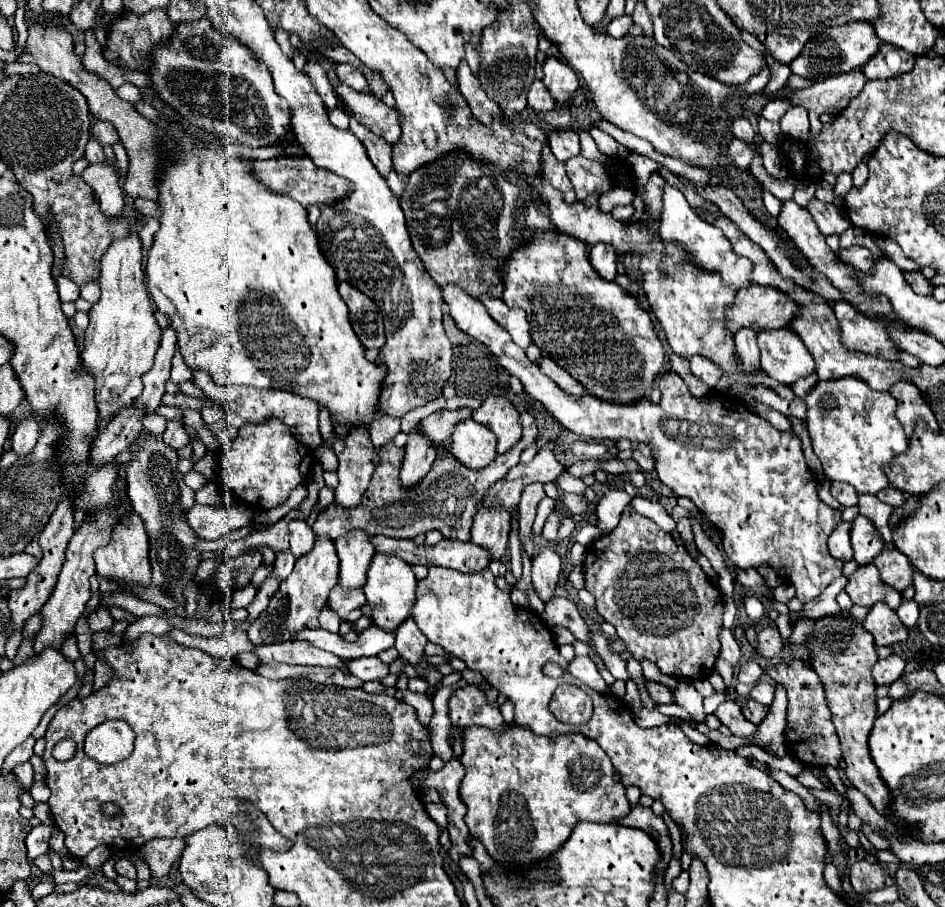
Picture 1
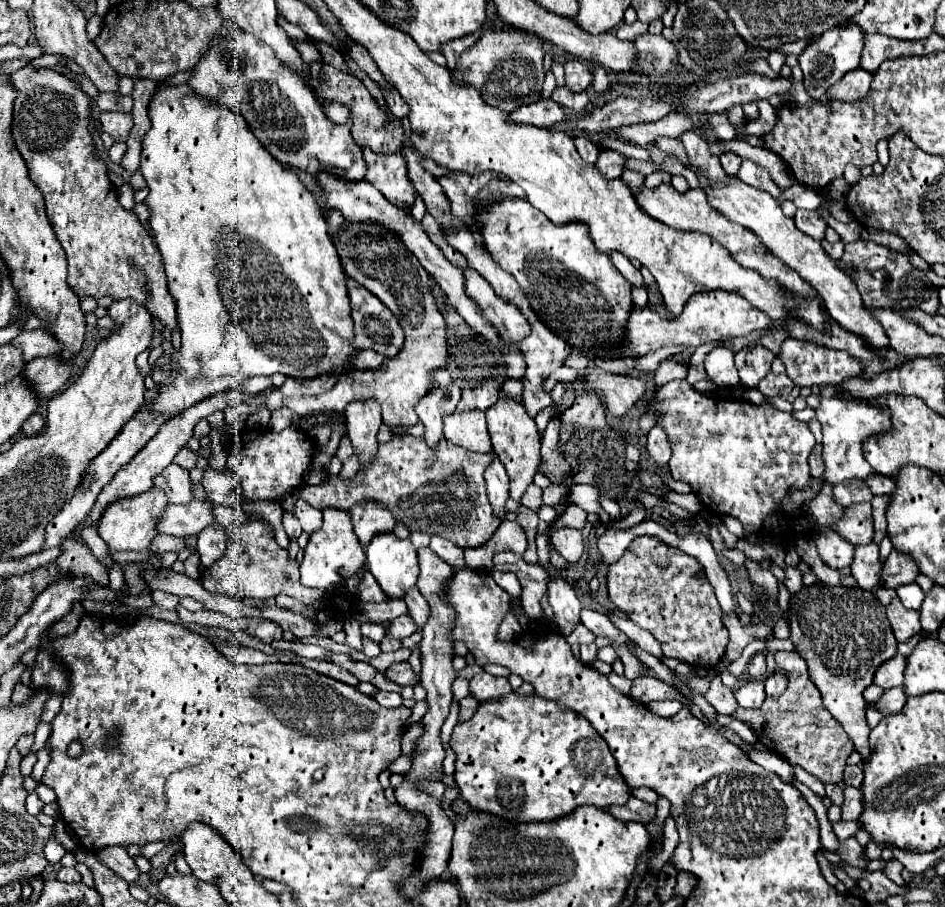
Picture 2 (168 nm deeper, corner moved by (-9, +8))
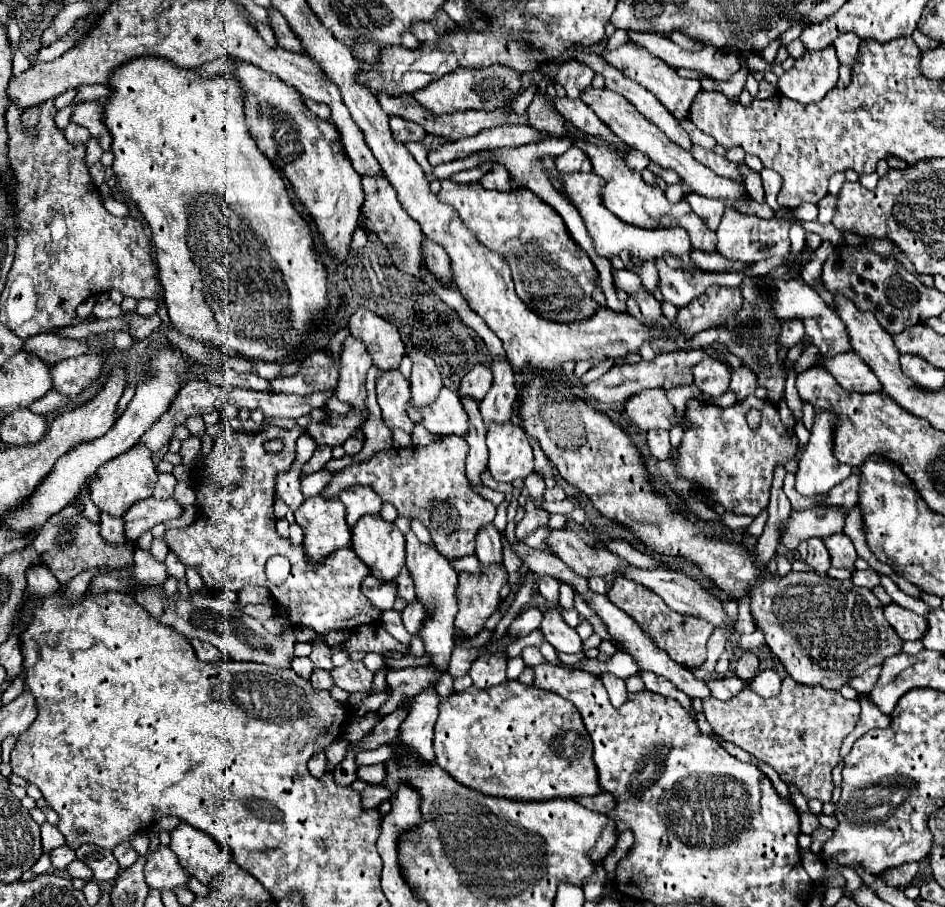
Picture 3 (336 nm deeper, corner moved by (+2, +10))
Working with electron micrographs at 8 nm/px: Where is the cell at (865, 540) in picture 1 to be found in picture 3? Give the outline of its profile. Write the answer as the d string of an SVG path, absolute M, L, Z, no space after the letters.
M806 509L792 511L780 529L780 543L794 553L802 541L810 537L828 537L844 529L846 513L842 509Z

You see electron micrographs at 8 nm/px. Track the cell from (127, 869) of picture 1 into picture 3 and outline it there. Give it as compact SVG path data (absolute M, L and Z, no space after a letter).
M86 843L76 849L76 857L92 869L96 881L112 881L120 873L120 865L110 849Z

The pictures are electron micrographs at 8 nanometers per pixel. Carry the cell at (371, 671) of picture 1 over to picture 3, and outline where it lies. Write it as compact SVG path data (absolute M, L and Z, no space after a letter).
M406 667L406 669L390 669L386 673L386 683L394 687L394 691L402 691L402 695L418 695L426 691L436 681L434 667Z

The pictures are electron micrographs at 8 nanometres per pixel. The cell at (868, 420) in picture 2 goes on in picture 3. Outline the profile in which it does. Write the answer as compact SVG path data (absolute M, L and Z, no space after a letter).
M828 411L818 413L812 435L810 435L810 443L804 449L800 463L798 463L798 471L796 471L796 491L804 497L828 493L832 487L836 487L838 483L848 479L852 473L850 465L838 463L838 459L834 459L834 455L832 455L832 429L834 429L834 413L828 413Z

